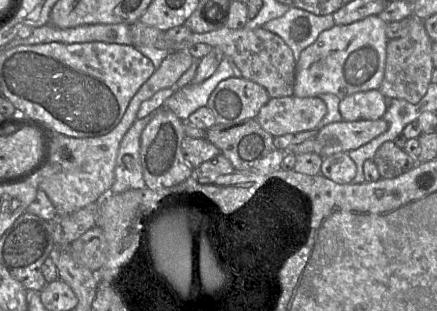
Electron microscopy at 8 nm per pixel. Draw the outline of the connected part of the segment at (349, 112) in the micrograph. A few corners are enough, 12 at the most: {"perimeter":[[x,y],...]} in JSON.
{"perimeter":[[379,90],[340,100],[343,121],[379,120],[387,111]]}

